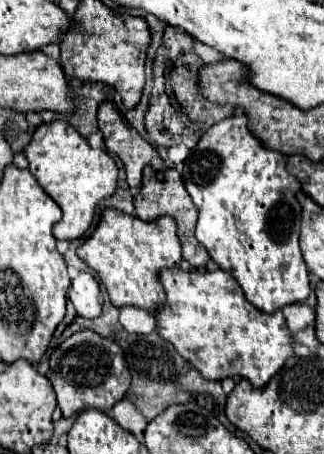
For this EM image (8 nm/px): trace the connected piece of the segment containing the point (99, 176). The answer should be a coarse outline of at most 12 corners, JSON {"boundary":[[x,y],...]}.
{"boundary":[[66,121],[36,127],[30,173],[78,239],[114,195],[118,167]]}

